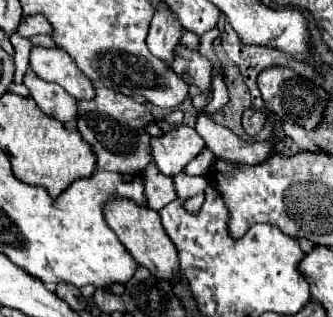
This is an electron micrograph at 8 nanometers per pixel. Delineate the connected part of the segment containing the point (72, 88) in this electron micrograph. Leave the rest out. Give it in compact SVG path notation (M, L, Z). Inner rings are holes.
M34 46L30 52L30 70L42 80L60 84L70 96L78 100L94 98L94 84L78 72L76 64L60 48Z

